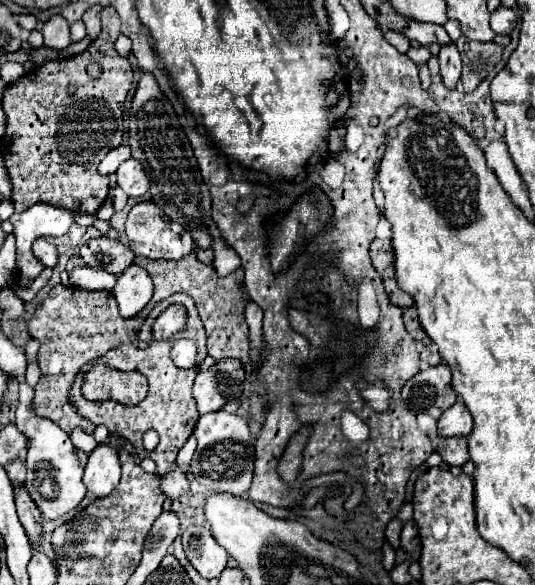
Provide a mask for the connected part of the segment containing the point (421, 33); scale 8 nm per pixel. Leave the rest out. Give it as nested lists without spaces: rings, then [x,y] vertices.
[[[409,20],[407,22],[407,26],[403,28],[403,32],[401,32],[405,38],[409,38],[409,40],[417,40],[419,44],[433,44],[433,42],[437,42],[437,44],[447,44],[451,38],[447,36],[447,32],[445,32],[445,28],[443,26],[435,26],[435,24],[423,24],[423,22],[413,22],[413,20]]]

